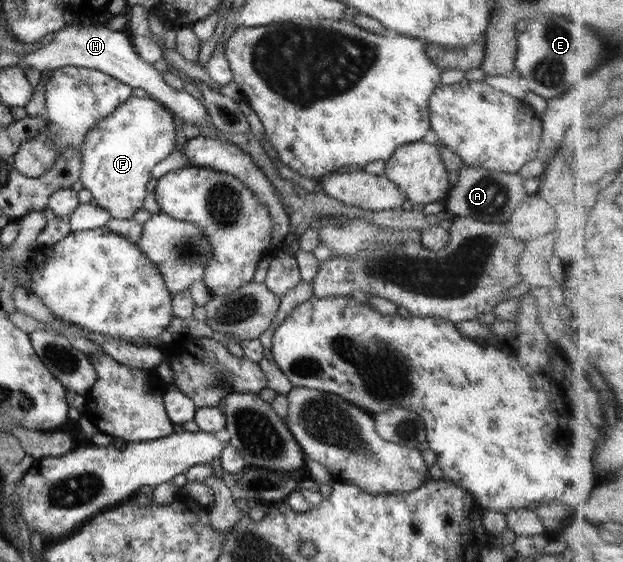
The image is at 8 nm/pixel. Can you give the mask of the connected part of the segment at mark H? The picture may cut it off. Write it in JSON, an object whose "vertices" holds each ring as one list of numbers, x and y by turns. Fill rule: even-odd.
{"vertices":[[70,17,70,20,60,29,54,33,54,39,36,50,28,54,26,57,20,57,18,62,18,68,36,68,38,72,45,70,54,71,66,66,84,67,90,69,97,69,122,83,133,88,142,88,148,96,154,98,156,101,160,101,160,104,168,110,175,118,180,118,185,124,196,124,202,126,200,129,200,135,206,138,220,139,221,142,230,143,227,140,227,136,222,136,220,132,212,124,212,120,206,109,199,100,196,100,194,96,191,96,186,91,176,91,172,89,166,81,162,73,158,73,148,62,145,62,134,50,134,46,131,42,131,36,127,33,127,30,111,30,107,25,103,26,82,26,82,24,74,17]]}

